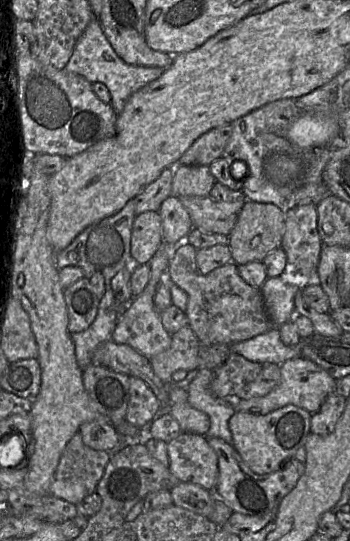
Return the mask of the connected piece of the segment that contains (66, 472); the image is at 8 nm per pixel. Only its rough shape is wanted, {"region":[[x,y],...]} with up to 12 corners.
{"region":[[67,443],[49,495],[78,504],[96,491],[113,452]]}

